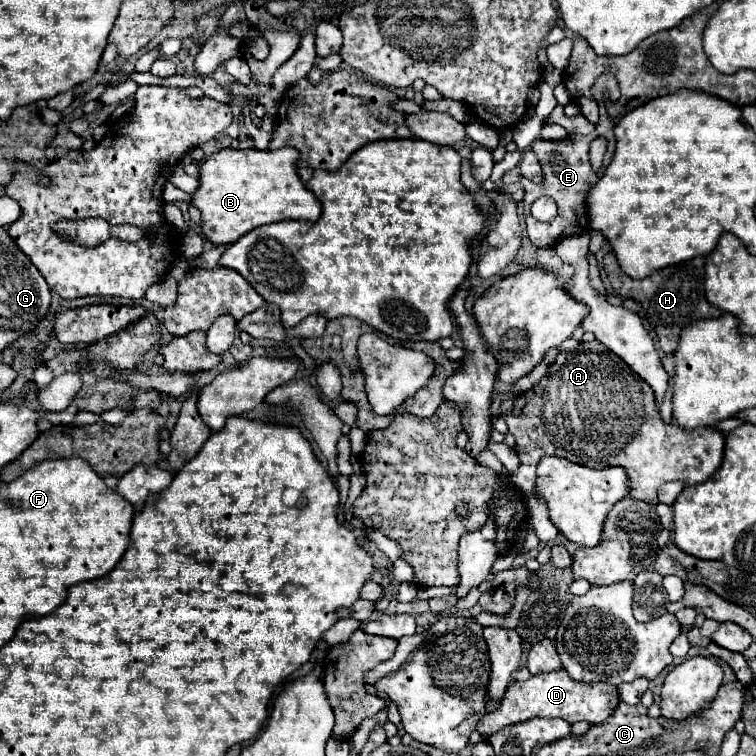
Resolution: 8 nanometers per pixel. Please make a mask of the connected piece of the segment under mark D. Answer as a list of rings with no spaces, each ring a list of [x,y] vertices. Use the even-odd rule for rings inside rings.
[[[553,670],[547,674],[537,674],[531,676],[525,682],[511,682],[505,690],[505,698],[501,700],[499,708],[495,708],[493,712],[485,714],[479,724],[477,724],[477,732],[487,740],[493,732],[501,730],[503,726],[509,724],[517,724],[517,722],[525,722],[531,718],[563,718],[567,722],[589,722],[591,726],[605,722],[613,710],[619,704],[619,694],[615,686],[609,684],[593,684],[593,686],[581,686],[577,682],[573,682],[565,670]]]

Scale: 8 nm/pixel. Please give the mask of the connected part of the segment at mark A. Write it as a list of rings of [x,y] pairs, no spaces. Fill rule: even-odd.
[[[597,340],[581,342],[575,350],[561,352],[555,364],[549,368],[547,376],[543,376],[533,390],[515,398],[515,412],[507,414],[505,422],[517,440],[521,462],[519,470],[511,474],[511,482],[515,482],[515,486],[525,494],[533,492],[537,462],[543,456],[561,456],[587,468],[625,468],[629,476],[629,496],[655,506],[657,488],[663,482],[679,480],[693,486],[709,480],[721,466],[725,446],[723,434],[715,428],[697,428],[687,432],[675,424],[665,426],[655,408],[649,384],[645,384],[621,358],[617,358]]]

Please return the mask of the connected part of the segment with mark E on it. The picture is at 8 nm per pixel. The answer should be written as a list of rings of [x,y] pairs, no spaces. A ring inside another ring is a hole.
[[[601,74],[595,84],[591,86],[591,92],[594,99],[599,104],[599,121],[596,124],[595,130],[589,136],[567,136],[563,140],[555,140],[555,142],[547,142],[547,140],[535,140],[531,144],[531,150],[535,152],[535,156],[539,158],[539,164],[543,168],[543,186],[529,182],[527,178],[521,180],[523,190],[525,190],[525,198],[523,198],[523,214],[525,214],[525,224],[527,224],[527,236],[529,240],[539,246],[539,248],[547,248],[549,244],[555,244],[571,234],[583,234],[589,232],[589,218],[587,218],[587,210],[585,210],[585,198],[587,192],[591,190],[591,186],[603,176],[607,164],[611,162],[613,150],[615,150],[615,136],[613,136],[613,128],[615,122],[607,116],[605,110],[604,94],[608,93],[609,100],[616,102],[621,96],[617,79],[613,74]],[[595,138],[605,138],[607,140],[607,152],[603,158],[603,166],[599,170],[593,170],[591,162],[589,162],[589,144]],[[541,196],[549,196],[555,200],[557,204],[557,218],[553,218],[551,222],[537,222],[531,216],[531,204],[541,198]]]

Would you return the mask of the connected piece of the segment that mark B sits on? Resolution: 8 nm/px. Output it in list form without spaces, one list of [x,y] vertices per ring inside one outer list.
[[[219,150],[199,166],[199,188],[191,204],[201,210],[201,232],[215,246],[233,244],[261,224],[281,220],[317,220],[321,204],[297,176],[297,150]]]

